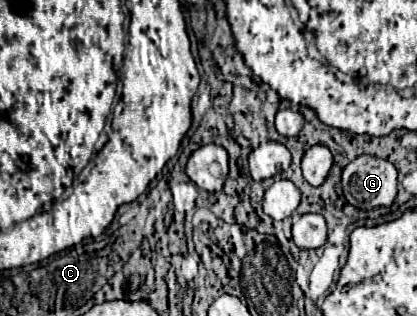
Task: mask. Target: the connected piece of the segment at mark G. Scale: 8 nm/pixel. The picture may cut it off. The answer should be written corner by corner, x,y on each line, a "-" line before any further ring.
359,156
343,168
343,194
359,210
391,206
397,198
397,168
375,156

